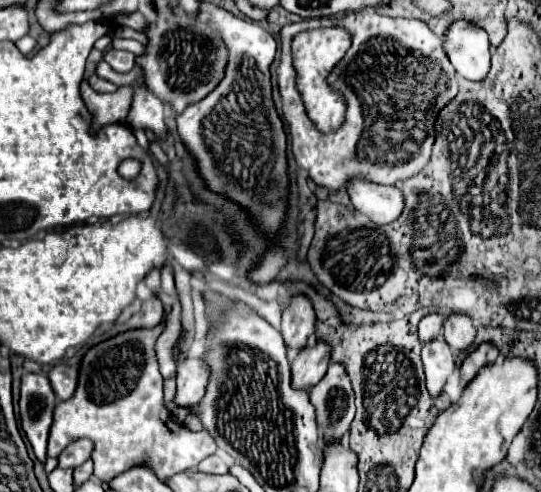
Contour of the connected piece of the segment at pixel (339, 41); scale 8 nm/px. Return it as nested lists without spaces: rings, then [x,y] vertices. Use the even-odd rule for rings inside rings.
[[[340,25],[302,31],[292,39],[292,65],[296,71],[298,93],[302,97],[302,103],[306,105],[308,117],[318,125],[318,129],[322,129],[322,133],[334,133],[334,129],[342,127],[342,121],[346,117],[346,99],[328,83],[326,77],[332,73],[334,65],[338,65],[348,49],[350,33],[346,33],[346,29],[342,29]]]

